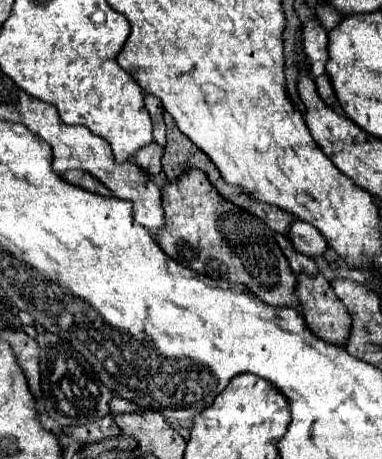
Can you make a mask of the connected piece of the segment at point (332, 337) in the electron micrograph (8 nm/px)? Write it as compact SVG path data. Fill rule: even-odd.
M297 274L295 296L307 328L325 342L343 346L347 330L351 328L351 316L333 294L331 284L321 274Z

